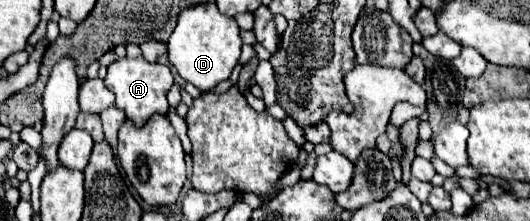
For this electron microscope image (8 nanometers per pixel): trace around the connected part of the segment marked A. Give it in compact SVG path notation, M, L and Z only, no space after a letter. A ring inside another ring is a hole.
M123 56L109 66L105 84L117 96L115 106L121 108L127 114L127 118L131 118L137 126L143 126L153 114L167 114L169 110L167 96L165 96L167 90L173 86L173 74L169 66L147 62L143 56L137 56L137 58Z

